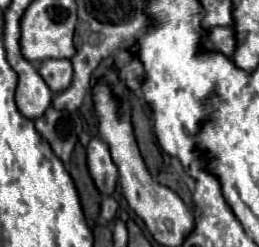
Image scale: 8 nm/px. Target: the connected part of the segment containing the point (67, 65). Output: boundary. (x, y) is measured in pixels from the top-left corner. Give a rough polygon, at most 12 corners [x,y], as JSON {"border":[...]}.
{"border":[[45,60],[39,74],[53,92],[73,82],[71,60]]}

